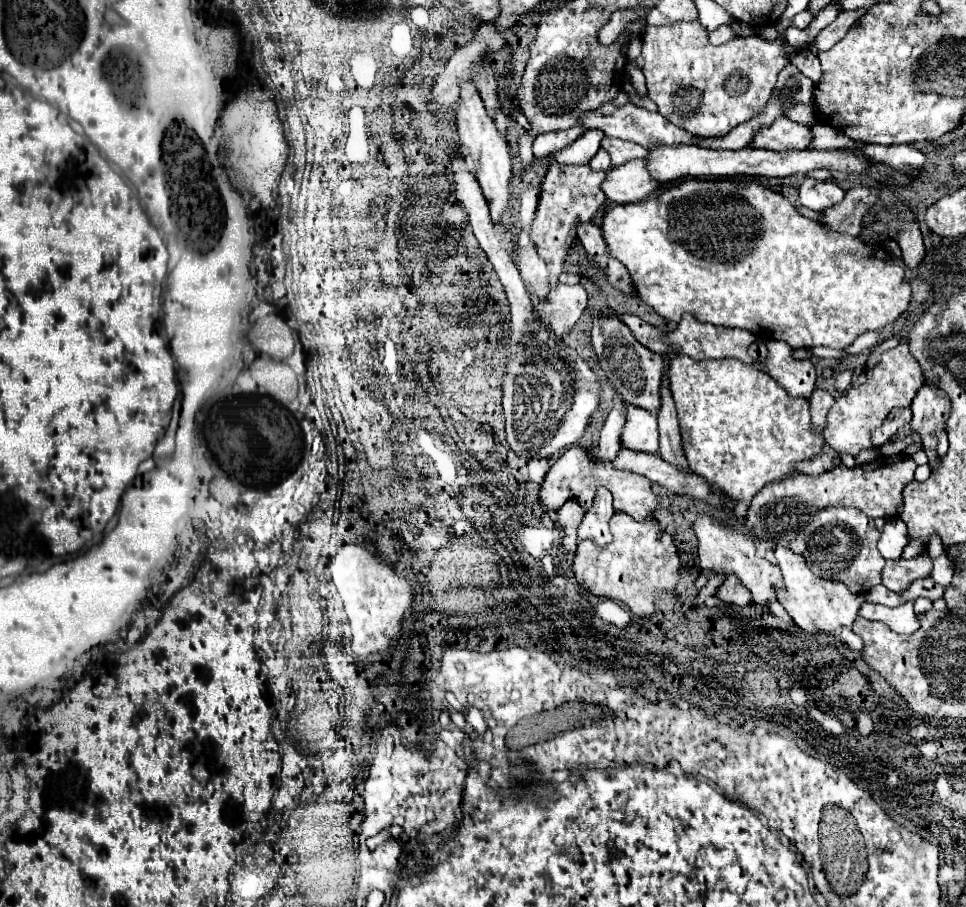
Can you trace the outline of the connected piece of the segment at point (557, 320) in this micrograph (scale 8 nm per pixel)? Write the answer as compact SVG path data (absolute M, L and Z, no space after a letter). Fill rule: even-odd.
M560 284L548 294L546 300L540 300L536 304L536 316L542 324L548 324L548 328L552 328L556 338L562 340L564 334L568 334L576 320L582 316L586 308L586 298L588 294L580 284Z

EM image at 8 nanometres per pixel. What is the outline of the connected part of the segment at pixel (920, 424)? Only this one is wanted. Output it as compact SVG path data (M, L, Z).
M924 386L918 390L912 406L912 432L920 436L936 436L938 438L938 456L944 456L948 450L948 438L946 438L946 420L950 412L950 400L946 392L938 388Z

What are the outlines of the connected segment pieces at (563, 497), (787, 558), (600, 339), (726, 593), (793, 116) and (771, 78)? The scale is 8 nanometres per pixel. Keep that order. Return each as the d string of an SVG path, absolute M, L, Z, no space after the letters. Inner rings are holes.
M574 446L568 448L546 472L546 478L540 486L540 494L538 494L538 502L542 504L542 508L546 512L556 512L564 502L568 500L576 500L578 504L582 504L588 512L588 508L592 506L594 494L596 490L604 486L614 494L614 510L616 512L624 512L628 516L632 516L634 520L642 522L648 516L652 516L658 508L658 496L652 492L652 482L644 476L636 476L632 472L620 472L612 466L612 462L592 462L588 458L588 452Z
M786 546L776 548L776 560L782 570L786 586L784 590L778 592L778 600L786 608L790 618L796 622L796 626L800 626L806 634L834 634L842 626L852 628L858 616L858 608L866 600L862 594L852 594L842 582L836 584L832 580L814 576L812 570L808 570L806 560L788 550Z
M598 316L592 328L592 346L596 350L600 368L606 372L610 384L620 396L624 396L624 404L632 404L644 408L648 412L658 412L660 408L660 380L664 376L664 356L654 354L634 340L632 332L626 324L620 322L618 316Z
M728 576L722 586L716 592L716 598L722 604L734 604L734 606L746 606L750 602L750 592L740 584L736 576ZM744 600L744 602L742 602Z
M798 104L798 108L788 108L788 112L784 112L784 116L790 118L792 122L808 124L808 126L812 126L812 122L816 122L814 110L812 108L804 108L804 104Z
M698 20L672 26L648 26L642 36L642 56L642 72L646 76L648 98L656 102L658 112L672 124L700 136L724 136L738 124L744 124L744 120L756 116L756 112L760 112L760 108L764 108L764 104L768 102L768 96L776 86L778 72L788 64L788 56L780 40L748 36L714 46L710 44L706 30Z

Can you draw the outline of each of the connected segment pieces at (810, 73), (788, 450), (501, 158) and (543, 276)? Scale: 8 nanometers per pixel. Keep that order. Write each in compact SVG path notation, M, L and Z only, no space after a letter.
M790 52L788 56L792 58L792 64L798 66L804 76L808 76L810 80L820 80L820 62L816 56L812 56L812 54L802 56L800 52Z
M674 356L668 366L668 384L676 404L682 444L690 470L702 476L720 494L724 494L726 502L720 504L720 508L730 510L730 514L740 502L750 504L752 496L760 488L764 488L764 484L790 476L796 462L814 458L824 446L824 436L816 436L810 430L808 400L790 398L786 390L776 384L768 374L748 364L742 364L740 360L724 358L696 362L690 356Z
M464 82L460 86L460 98L456 100L456 128L458 128L458 146L462 148L464 156L474 162L476 178L482 188L484 198L490 202L490 214L502 226L508 226L510 216L506 214L510 206L510 180L512 180L512 158L510 146L506 138L498 132L494 120L486 114L482 98L472 82Z
M514 246L514 264L518 266L524 282L528 284L528 290L534 292L538 298L546 298L548 294L548 270L544 260L536 254L534 246L518 248Z

